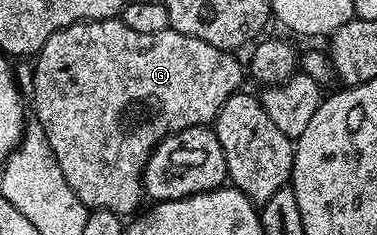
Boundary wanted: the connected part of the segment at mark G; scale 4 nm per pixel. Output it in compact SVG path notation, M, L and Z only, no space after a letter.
M111 19L109 21L81 21L75 25L69 25L64 27L60 31L56 31L56 35L52 35L52 39L48 39L48 43L44 43L44 47L36 55L36 60L33 62L32 68L34 71L34 83L32 86L32 92L34 92L34 113L33 116L44 127L44 135L48 135L48 147L52 147L52 155L56 155L56 163L60 163L60 171L64 171L64 179L68 179L68 187L72 187L74 194L80 199L80 203L86 205L87 210L93 211L95 209L107 209L113 213L119 215L134 215L139 212L138 204L144 201L144 190L142 187L142 173L146 170L146 164L148 159L152 155L152 151L156 146L164 140L166 137L171 137L172 134L178 133L181 129L187 129L188 127L196 127L197 125L209 126L213 121L218 118L218 112L224 103L228 103L228 99L234 94L239 92L243 88L242 85L242 71L244 75L244 65L237 61L235 54L229 49L221 49L220 47L212 47L212 43L204 43L204 39L196 39L195 37L189 37L183 33L178 33L175 29L165 29L164 31L156 31L156 35L143 35L140 31L132 31L132 27L128 27L120 19Z

